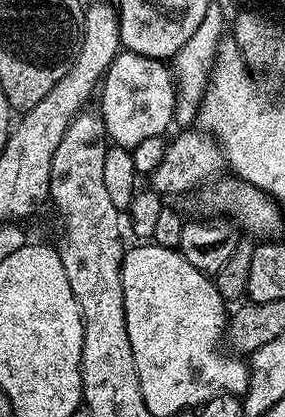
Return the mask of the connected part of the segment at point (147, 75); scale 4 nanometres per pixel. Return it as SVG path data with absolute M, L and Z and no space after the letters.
M123 50L102 81L104 92L97 98L97 110L114 145L130 148L149 140L149 136L168 133L167 125L170 127L173 122L176 85L172 67L166 61Z

